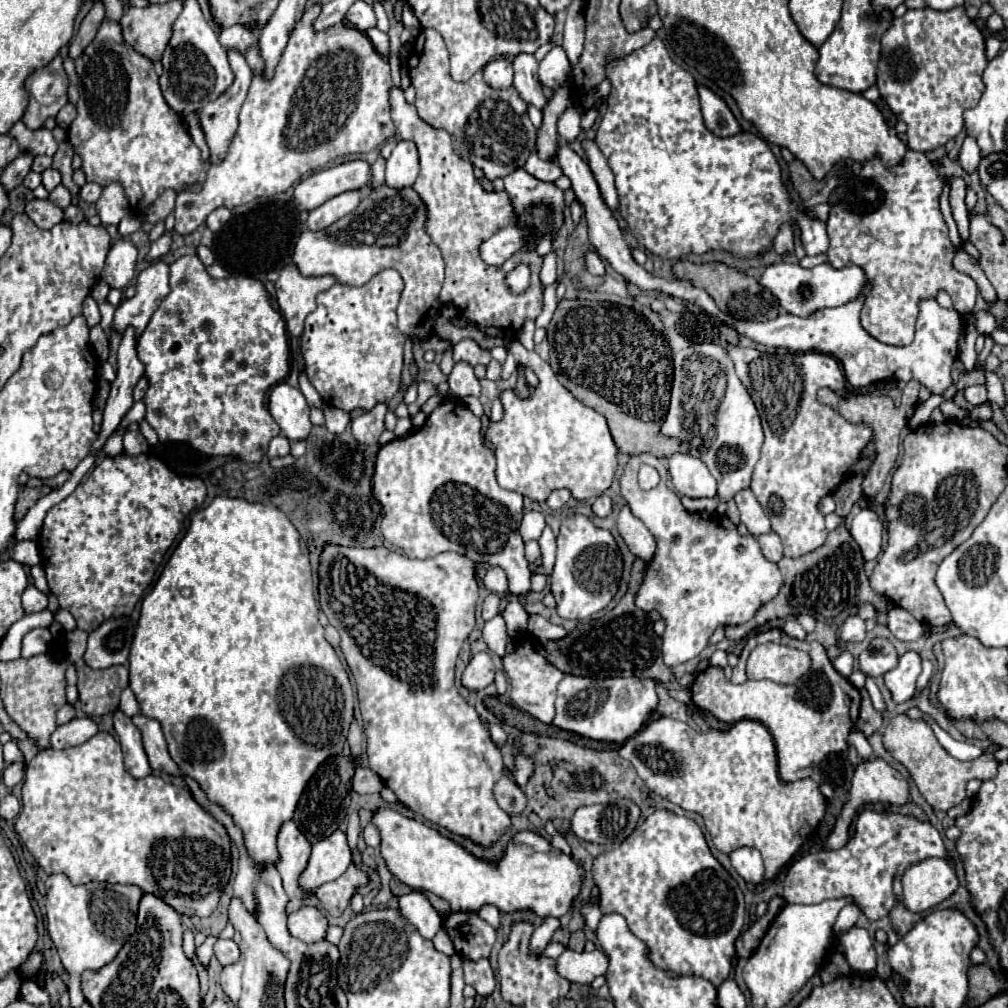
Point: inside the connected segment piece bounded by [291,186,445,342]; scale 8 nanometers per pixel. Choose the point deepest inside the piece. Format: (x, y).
(386, 230)

